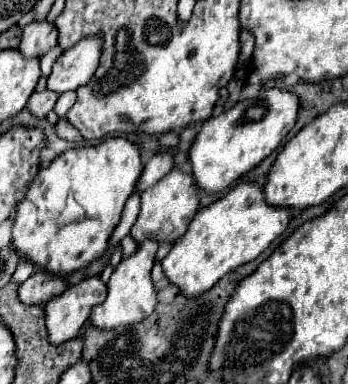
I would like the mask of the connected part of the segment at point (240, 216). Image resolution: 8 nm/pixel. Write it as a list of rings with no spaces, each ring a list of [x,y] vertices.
[[[238,183],[220,201],[196,213],[184,237],[180,237],[162,259],[164,277],[186,297],[202,295],[202,291],[214,287],[226,273],[262,255],[270,243],[284,233],[288,219],[288,209],[270,207],[260,187],[254,183]]]

